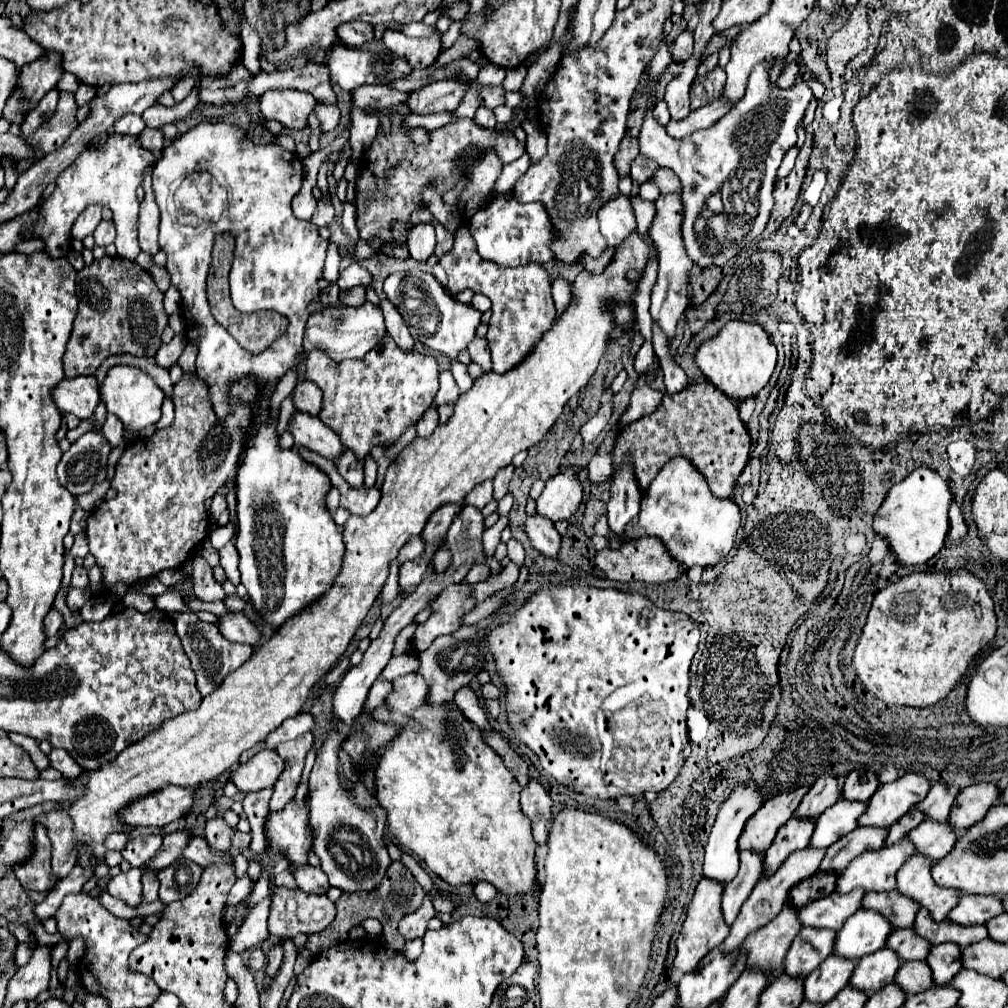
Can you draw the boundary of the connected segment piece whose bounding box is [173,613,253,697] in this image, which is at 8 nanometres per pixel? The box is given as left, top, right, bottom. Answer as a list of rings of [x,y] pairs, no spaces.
[[[173,613],[173,621],[175,621],[177,635],[181,637],[183,649],[191,659],[191,667],[193,667],[193,671],[197,675],[197,689],[199,689],[199,693],[203,697],[213,693],[221,685],[225,675],[239,669],[253,653],[253,649],[249,645],[231,643],[225,637],[221,637],[219,629],[213,623],[201,621],[195,613]]]

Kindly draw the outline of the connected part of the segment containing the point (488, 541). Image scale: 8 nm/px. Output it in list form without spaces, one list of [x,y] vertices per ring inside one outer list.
[[[507,516],[500,517],[495,525],[486,529],[482,535],[482,544],[484,549],[484,554],[487,557],[493,557],[497,545],[501,541],[501,532],[509,524],[509,518]]]

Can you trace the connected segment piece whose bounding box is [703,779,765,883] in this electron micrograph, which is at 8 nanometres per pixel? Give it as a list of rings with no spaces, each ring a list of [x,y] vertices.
[[[753,779],[741,781],[731,795],[721,803],[719,813],[715,817],[711,835],[709,835],[709,843],[705,847],[705,863],[703,863],[703,875],[715,881],[723,881],[729,883],[737,871],[739,871],[739,835],[743,833],[743,827],[747,823],[747,819],[751,815],[757,813],[757,809],[765,803],[765,793],[759,789],[759,785]]]

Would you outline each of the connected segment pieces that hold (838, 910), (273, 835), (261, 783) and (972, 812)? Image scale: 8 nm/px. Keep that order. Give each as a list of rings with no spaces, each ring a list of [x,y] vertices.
[[[853,889],[853,893],[831,893],[829,897],[817,899],[805,909],[799,909],[799,919],[809,927],[825,927],[825,929],[841,929],[841,925],[851,917],[857,909],[861,909],[861,901],[865,897],[865,889]]]
[[[309,795],[297,803],[289,801],[281,811],[271,811],[265,819],[267,847],[287,857],[289,869],[307,865],[313,847],[313,827],[309,825]]]
[[[259,751],[247,763],[241,763],[237,771],[231,773],[231,781],[239,791],[251,793],[273,787],[283,771],[283,761],[275,751]]]
[[[977,783],[965,787],[953,803],[949,823],[959,831],[969,829],[985,817],[987,809],[991,809],[999,801],[999,795],[1001,789],[997,787],[997,783]]]

